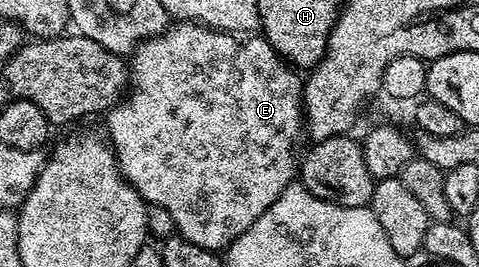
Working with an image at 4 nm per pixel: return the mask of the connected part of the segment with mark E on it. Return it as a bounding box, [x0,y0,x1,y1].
[106,20,304,250]

